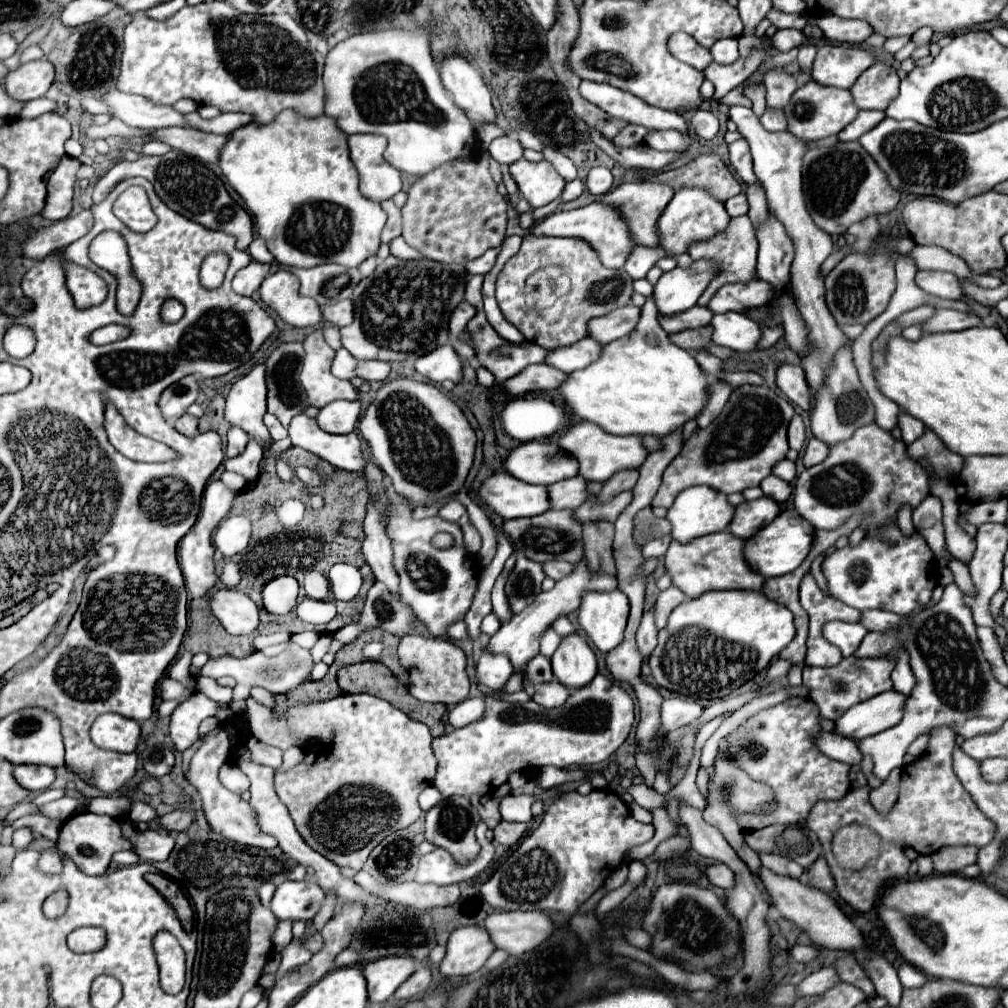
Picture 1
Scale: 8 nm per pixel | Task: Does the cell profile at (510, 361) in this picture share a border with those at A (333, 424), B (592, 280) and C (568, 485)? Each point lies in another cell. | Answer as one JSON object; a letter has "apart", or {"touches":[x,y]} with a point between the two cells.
{"A":"apart","B":{"touches":[538,343]},"C":"apart"}

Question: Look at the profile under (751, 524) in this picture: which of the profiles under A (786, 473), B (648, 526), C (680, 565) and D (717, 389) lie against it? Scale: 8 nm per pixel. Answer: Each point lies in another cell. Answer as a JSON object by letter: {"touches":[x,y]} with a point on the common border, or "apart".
{"A":"apart","B":"apart","C":{"touches":[736,535]},"D":"apart"}

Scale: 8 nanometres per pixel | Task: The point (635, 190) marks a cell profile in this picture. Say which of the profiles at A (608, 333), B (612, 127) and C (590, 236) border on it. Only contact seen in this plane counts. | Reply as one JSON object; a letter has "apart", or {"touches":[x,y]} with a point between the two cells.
{"A":"apart","B":"apart","C":{"touches":[619,215]}}

